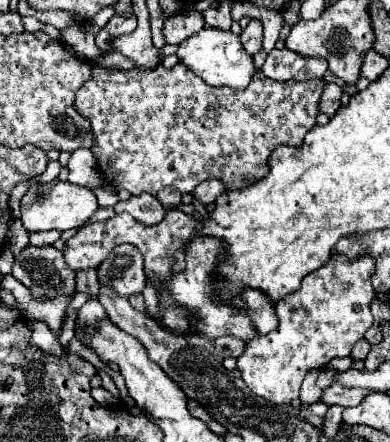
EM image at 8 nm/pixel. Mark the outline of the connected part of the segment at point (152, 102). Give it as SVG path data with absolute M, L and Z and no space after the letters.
M177 63L173 69L165 69L163 65L159 65L157 69L145 69L145 67L133 67L129 71L107 71L103 67L93 67L93 79L87 81L79 91L77 91L77 111L87 117L91 121L91 127L93 127L93 135L95 135L95 147L91 149L99 161L99 169L105 177L107 183L111 183L113 187L117 189L127 189L131 195L141 195L141 193L151 193L151 195L157 195L159 189L163 187L175 187L179 189L181 193L193 193L195 187L205 181L205 179L221 179L225 183L227 189L241 189L241 187L247 187L259 179L263 179L267 173L269 173L269 167L267 167L267 157L271 155L271 151L279 145L293 145L293 147L299 147L303 143L303 137L305 133L317 123L315 117L319 113L319 99L321 99L321 93L323 93L323 87L325 87L325 79L319 79L319 81L305 81L305 83L299 83L299 81L285 81L285 83L279 83L279 81L271 81L267 79L261 71L255 73L251 85L245 89L245 91L231 91L227 87L211 87L207 83L203 83L203 79L199 79L199 75L191 75L191 71L187 71L187 67L183 67L183 63Z

